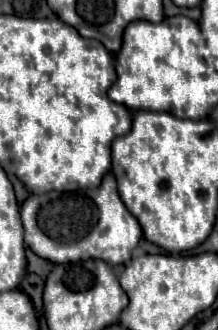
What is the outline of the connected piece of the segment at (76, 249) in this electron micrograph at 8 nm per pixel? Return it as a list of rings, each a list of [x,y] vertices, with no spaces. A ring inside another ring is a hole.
[[[106,174],[100,186],[88,190],[30,194],[30,198],[22,202],[20,214],[26,230],[26,246],[54,264],[86,258],[100,258],[112,266],[126,264],[142,238],[142,228],[122,204],[112,174]]]

